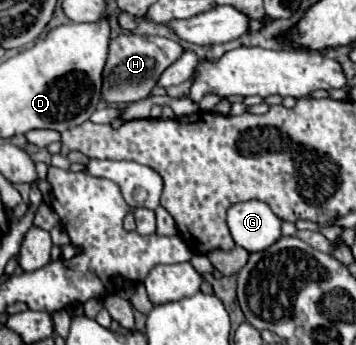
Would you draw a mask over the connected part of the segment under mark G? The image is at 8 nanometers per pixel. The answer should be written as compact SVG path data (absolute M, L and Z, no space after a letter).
M260 200L238 202L228 210L228 228L236 246L260 252L272 246L280 234L282 220Z

